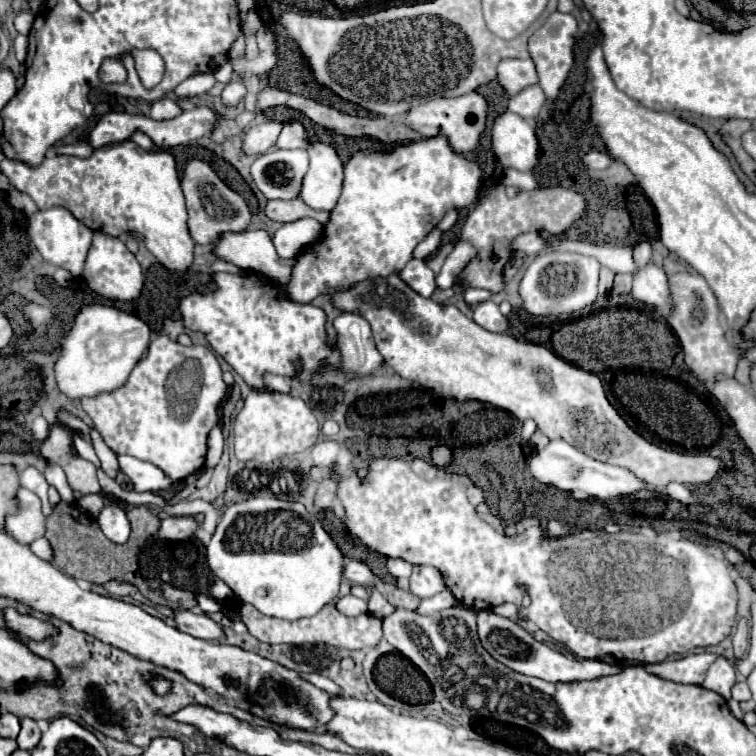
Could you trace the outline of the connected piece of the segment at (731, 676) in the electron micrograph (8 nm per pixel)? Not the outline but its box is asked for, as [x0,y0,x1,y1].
[703,658,735,700]

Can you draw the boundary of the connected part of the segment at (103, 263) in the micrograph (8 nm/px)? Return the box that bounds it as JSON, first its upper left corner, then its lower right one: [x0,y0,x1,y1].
[83,230,143,300]

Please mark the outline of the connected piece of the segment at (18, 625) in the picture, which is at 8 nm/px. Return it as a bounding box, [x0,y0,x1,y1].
[3,608,57,642]

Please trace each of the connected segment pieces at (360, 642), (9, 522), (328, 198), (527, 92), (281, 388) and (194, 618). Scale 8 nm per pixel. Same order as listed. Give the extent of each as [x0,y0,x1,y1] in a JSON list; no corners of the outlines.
[[241,604,383,650],[5,488,45,544],[301,142,343,210],[507,84,545,120],[263,374,291,392],[175,610,223,640]]

